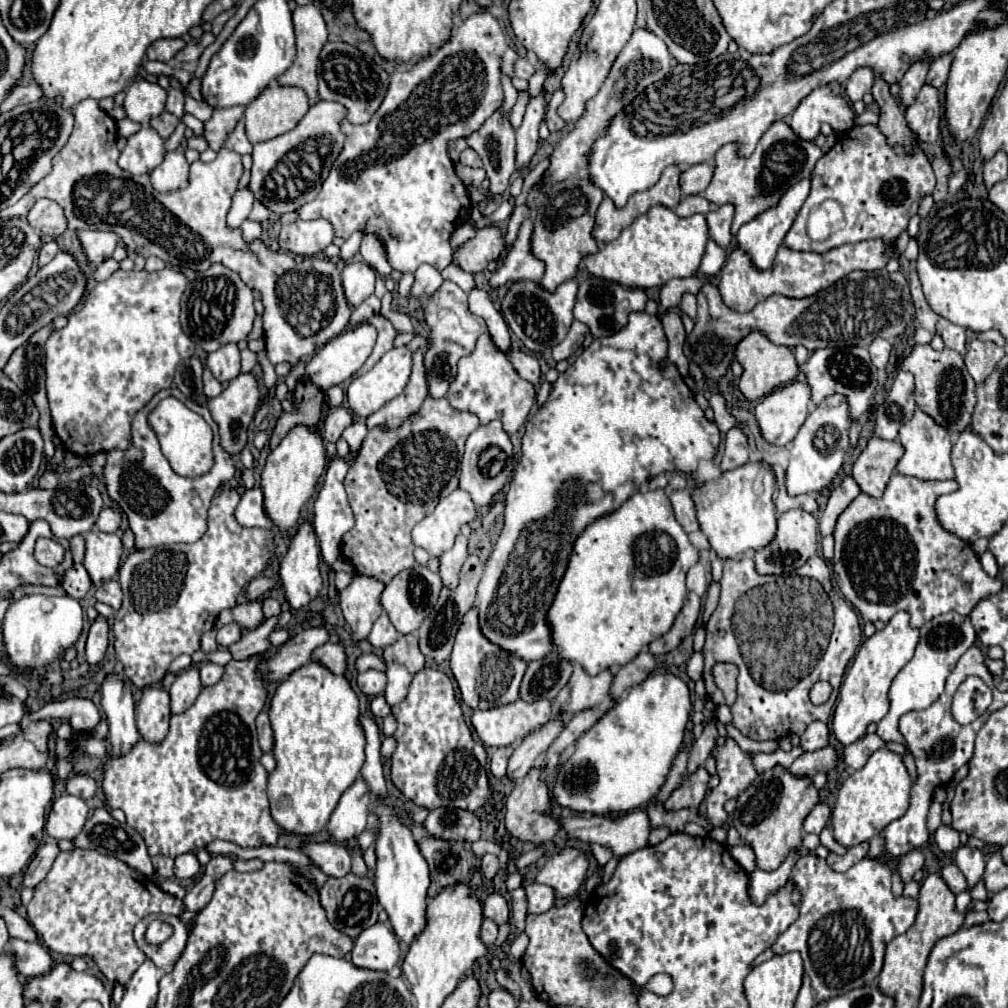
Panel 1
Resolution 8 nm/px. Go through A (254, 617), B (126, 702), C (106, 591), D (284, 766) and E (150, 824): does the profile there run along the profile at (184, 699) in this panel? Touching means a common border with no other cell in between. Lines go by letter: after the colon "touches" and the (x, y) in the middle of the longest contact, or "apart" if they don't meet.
A: apart
B: apart
C: apart
D: apart
E: touches (190, 705)

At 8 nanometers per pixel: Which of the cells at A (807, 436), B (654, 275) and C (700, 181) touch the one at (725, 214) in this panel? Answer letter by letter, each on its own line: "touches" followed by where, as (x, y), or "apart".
A: apart
B: touches (707, 227)
C: apart

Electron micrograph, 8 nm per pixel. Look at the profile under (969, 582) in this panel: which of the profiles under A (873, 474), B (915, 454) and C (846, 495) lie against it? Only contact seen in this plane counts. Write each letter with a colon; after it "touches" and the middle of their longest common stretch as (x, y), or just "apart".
A: touches (882, 493)
B: touches (920, 479)
C: touches (843, 510)

